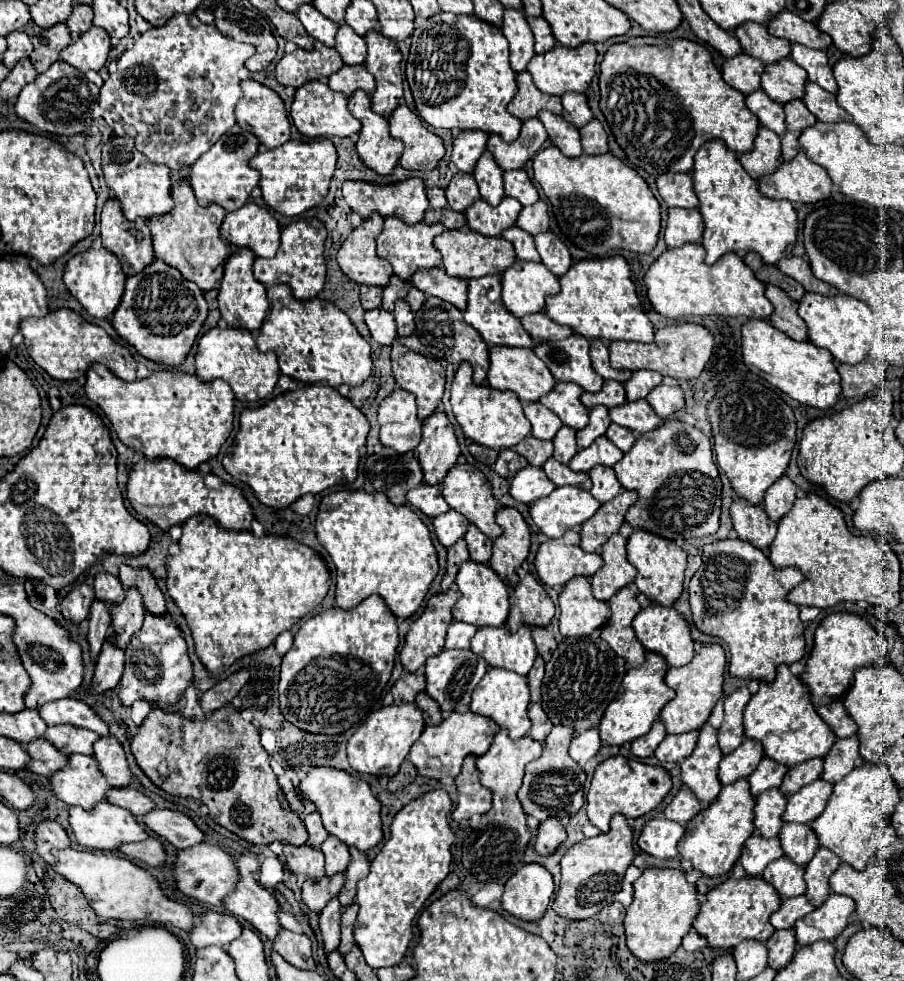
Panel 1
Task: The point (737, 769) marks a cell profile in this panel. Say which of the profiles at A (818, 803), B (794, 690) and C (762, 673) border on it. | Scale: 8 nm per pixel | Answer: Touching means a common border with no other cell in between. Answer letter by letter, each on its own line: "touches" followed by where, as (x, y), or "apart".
A: apart
B: touches (757, 741)
C: apart

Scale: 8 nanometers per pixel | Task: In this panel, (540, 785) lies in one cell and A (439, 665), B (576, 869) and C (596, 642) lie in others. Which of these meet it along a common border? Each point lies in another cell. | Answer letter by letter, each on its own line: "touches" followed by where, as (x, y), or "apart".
A: apart
B: apart
C: touches (567, 725)

